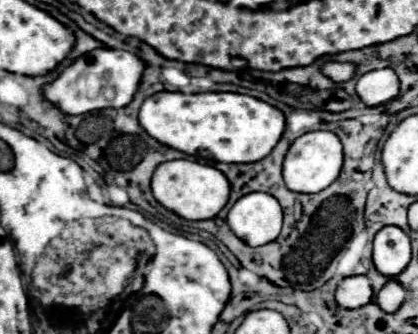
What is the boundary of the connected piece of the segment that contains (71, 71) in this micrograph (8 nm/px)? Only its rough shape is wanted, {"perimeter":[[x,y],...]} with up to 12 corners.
{"perimeter":[[93,49],[43,87],[67,115],[131,103],[143,61]]}

